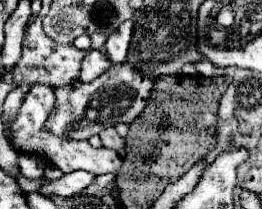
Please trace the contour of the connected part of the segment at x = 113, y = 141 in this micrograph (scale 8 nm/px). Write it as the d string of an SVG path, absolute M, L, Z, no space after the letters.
M109 127L109 129L103 129L101 133L99 133L99 137L101 137L101 141L103 141L103 145L107 147L107 149L121 149L123 145L125 145L125 141L117 135L117 131L113 129L113 127Z

